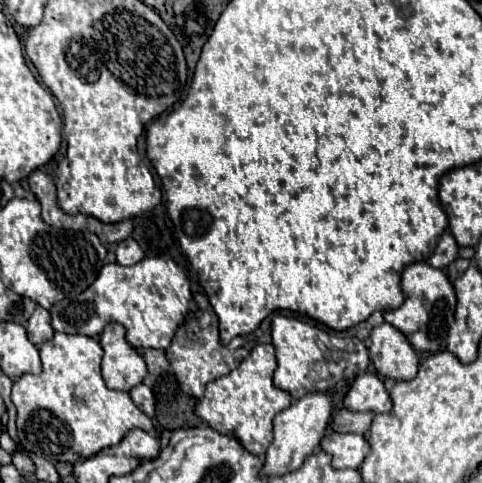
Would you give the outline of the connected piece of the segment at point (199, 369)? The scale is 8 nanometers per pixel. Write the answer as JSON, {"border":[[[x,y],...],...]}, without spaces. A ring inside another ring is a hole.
{"border":[[[197,308],[193,312],[197,312],[195,320],[187,320],[183,326],[177,328],[171,344],[165,348],[165,354],[177,376],[181,390],[193,398],[201,398],[207,382],[229,374],[233,368],[237,368],[241,364],[241,360],[245,360],[249,356],[249,352],[245,348],[229,350],[219,342],[217,318],[211,314],[213,312],[211,308],[207,308],[207,310]]]}

